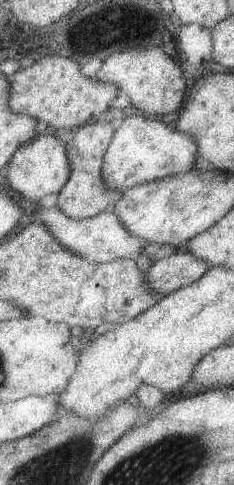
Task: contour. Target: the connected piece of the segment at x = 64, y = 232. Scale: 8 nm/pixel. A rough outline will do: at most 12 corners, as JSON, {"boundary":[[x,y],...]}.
{"boundary":[[54,201],[35,216],[97,263],[136,259],[147,241],[113,210],[76,220]]}

